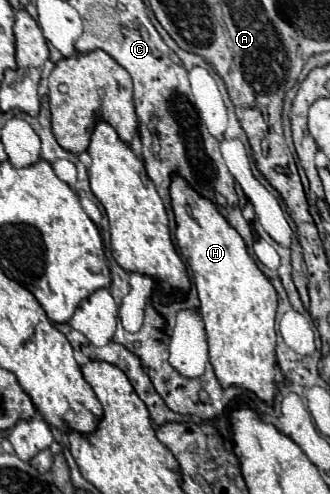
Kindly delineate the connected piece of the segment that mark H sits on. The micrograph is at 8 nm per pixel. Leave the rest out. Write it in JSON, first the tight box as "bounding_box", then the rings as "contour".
{"bounding_box":[169,174,277,404],"contour":[[[179,174],[169,186],[175,214],[175,238],[193,270],[201,302],[201,318],[209,342],[209,358],[221,386],[241,386],[271,404],[275,394],[275,310],[277,292],[259,270],[239,232],[219,214],[213,202],[195,194]]]}

